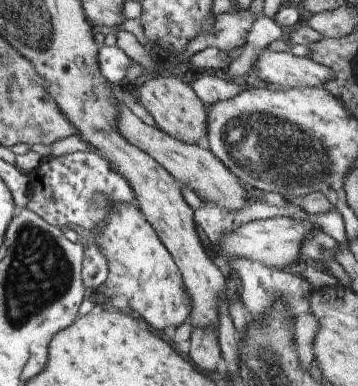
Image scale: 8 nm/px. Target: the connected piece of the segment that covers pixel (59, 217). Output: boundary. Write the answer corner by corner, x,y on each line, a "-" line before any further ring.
73,152
59,157
45,157
26,176
30,200
25,207
42,217
49,225
68,224
81,235
85,255
82,255
80,276
82,284
92,296
105,281
107,273
106,259
98,250
98,236
94,235
94,229
102,230
102,221
111,202
135,204
127,180
95,152

